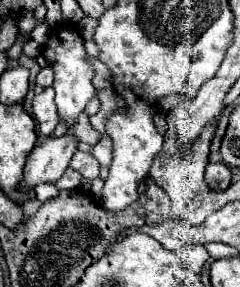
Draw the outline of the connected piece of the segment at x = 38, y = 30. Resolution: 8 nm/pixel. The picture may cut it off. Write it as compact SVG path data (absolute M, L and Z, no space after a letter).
M36 25L34 27L34 31L32 31L32 39L40 45L40 47L44 47L46 43L48 43L48 39L50 39L50 29L48 29L48 25Z

